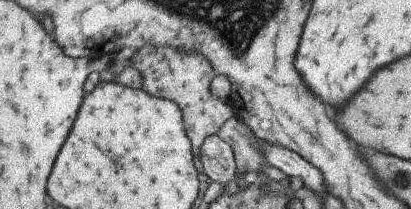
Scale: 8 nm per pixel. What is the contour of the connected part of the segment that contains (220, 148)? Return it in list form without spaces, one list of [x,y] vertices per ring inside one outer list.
[[[216,134],[204,139],[200,148],[200,163],[203,173],[217,185],[224,185],[235,179],[235,162],[230,145],[222,141]]]

